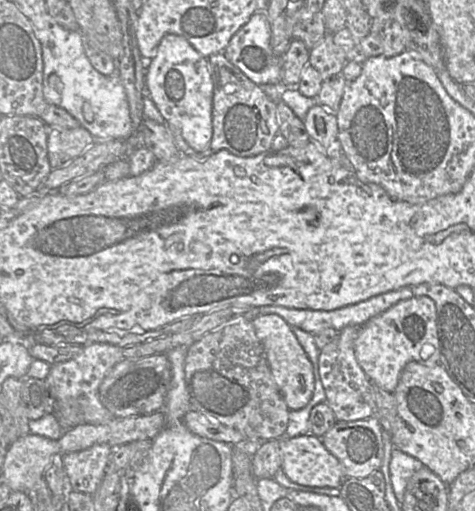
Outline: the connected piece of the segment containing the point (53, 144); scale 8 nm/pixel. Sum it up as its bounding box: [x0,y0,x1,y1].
[47,127,96,169]

